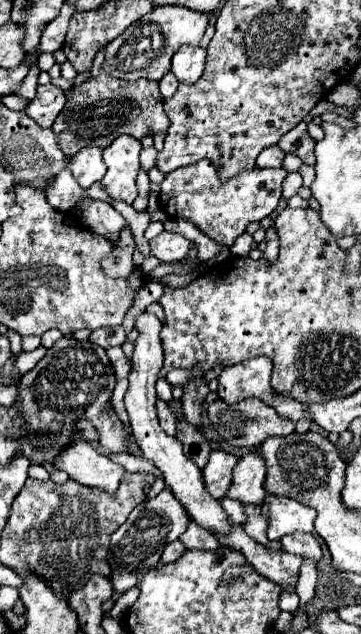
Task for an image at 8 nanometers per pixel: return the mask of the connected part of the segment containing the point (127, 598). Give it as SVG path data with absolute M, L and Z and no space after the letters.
M131 589L131 591L123 593L123 595L115 601L115 607L113 607L111 611L103 613L103 617L121 617L121 613L125 613L127 609L131 609L131 605L135 603L137 595L139 595L139 589Z

